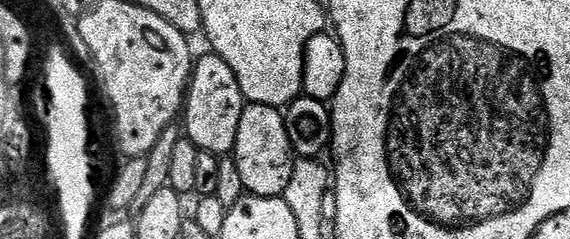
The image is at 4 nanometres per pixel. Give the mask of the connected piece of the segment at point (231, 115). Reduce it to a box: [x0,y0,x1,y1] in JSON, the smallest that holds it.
[182,54,246,157]

